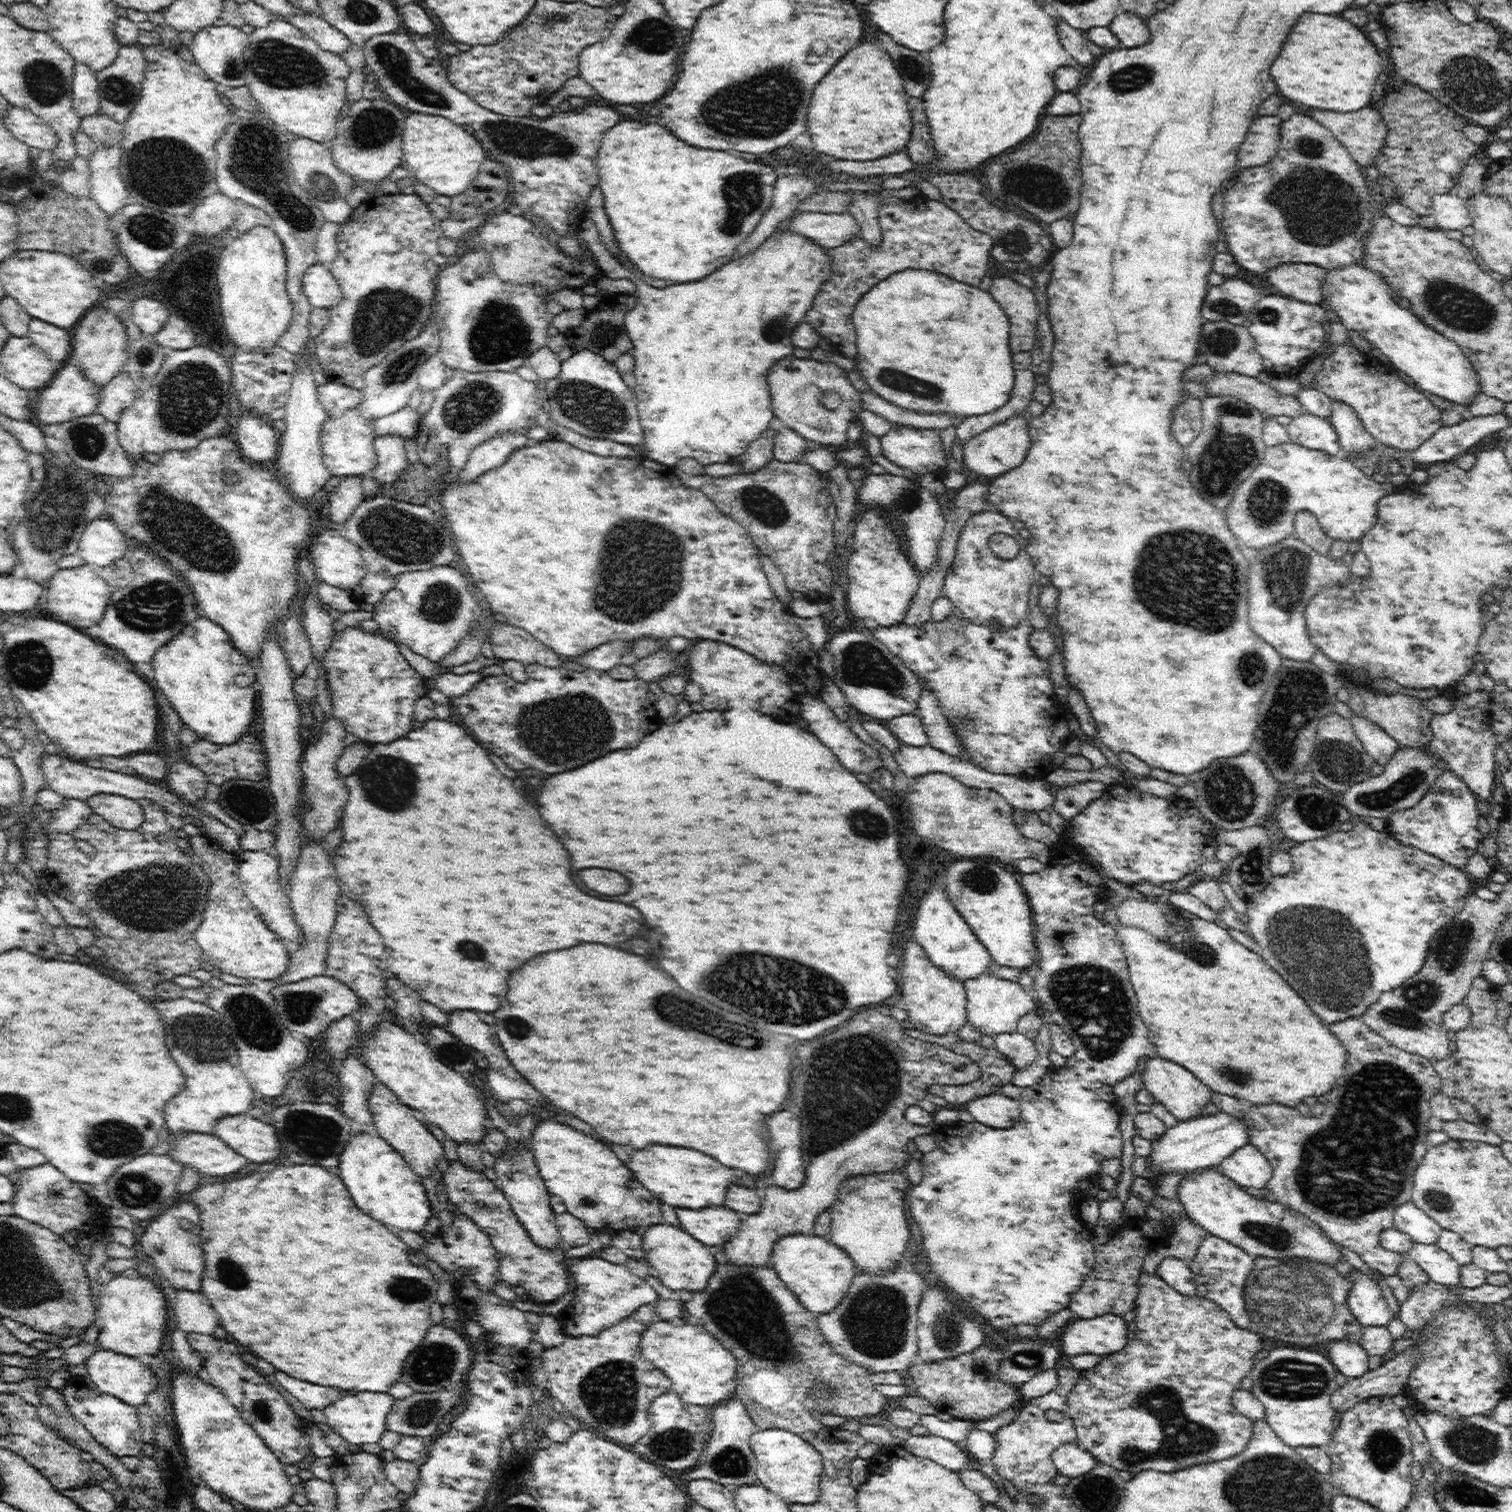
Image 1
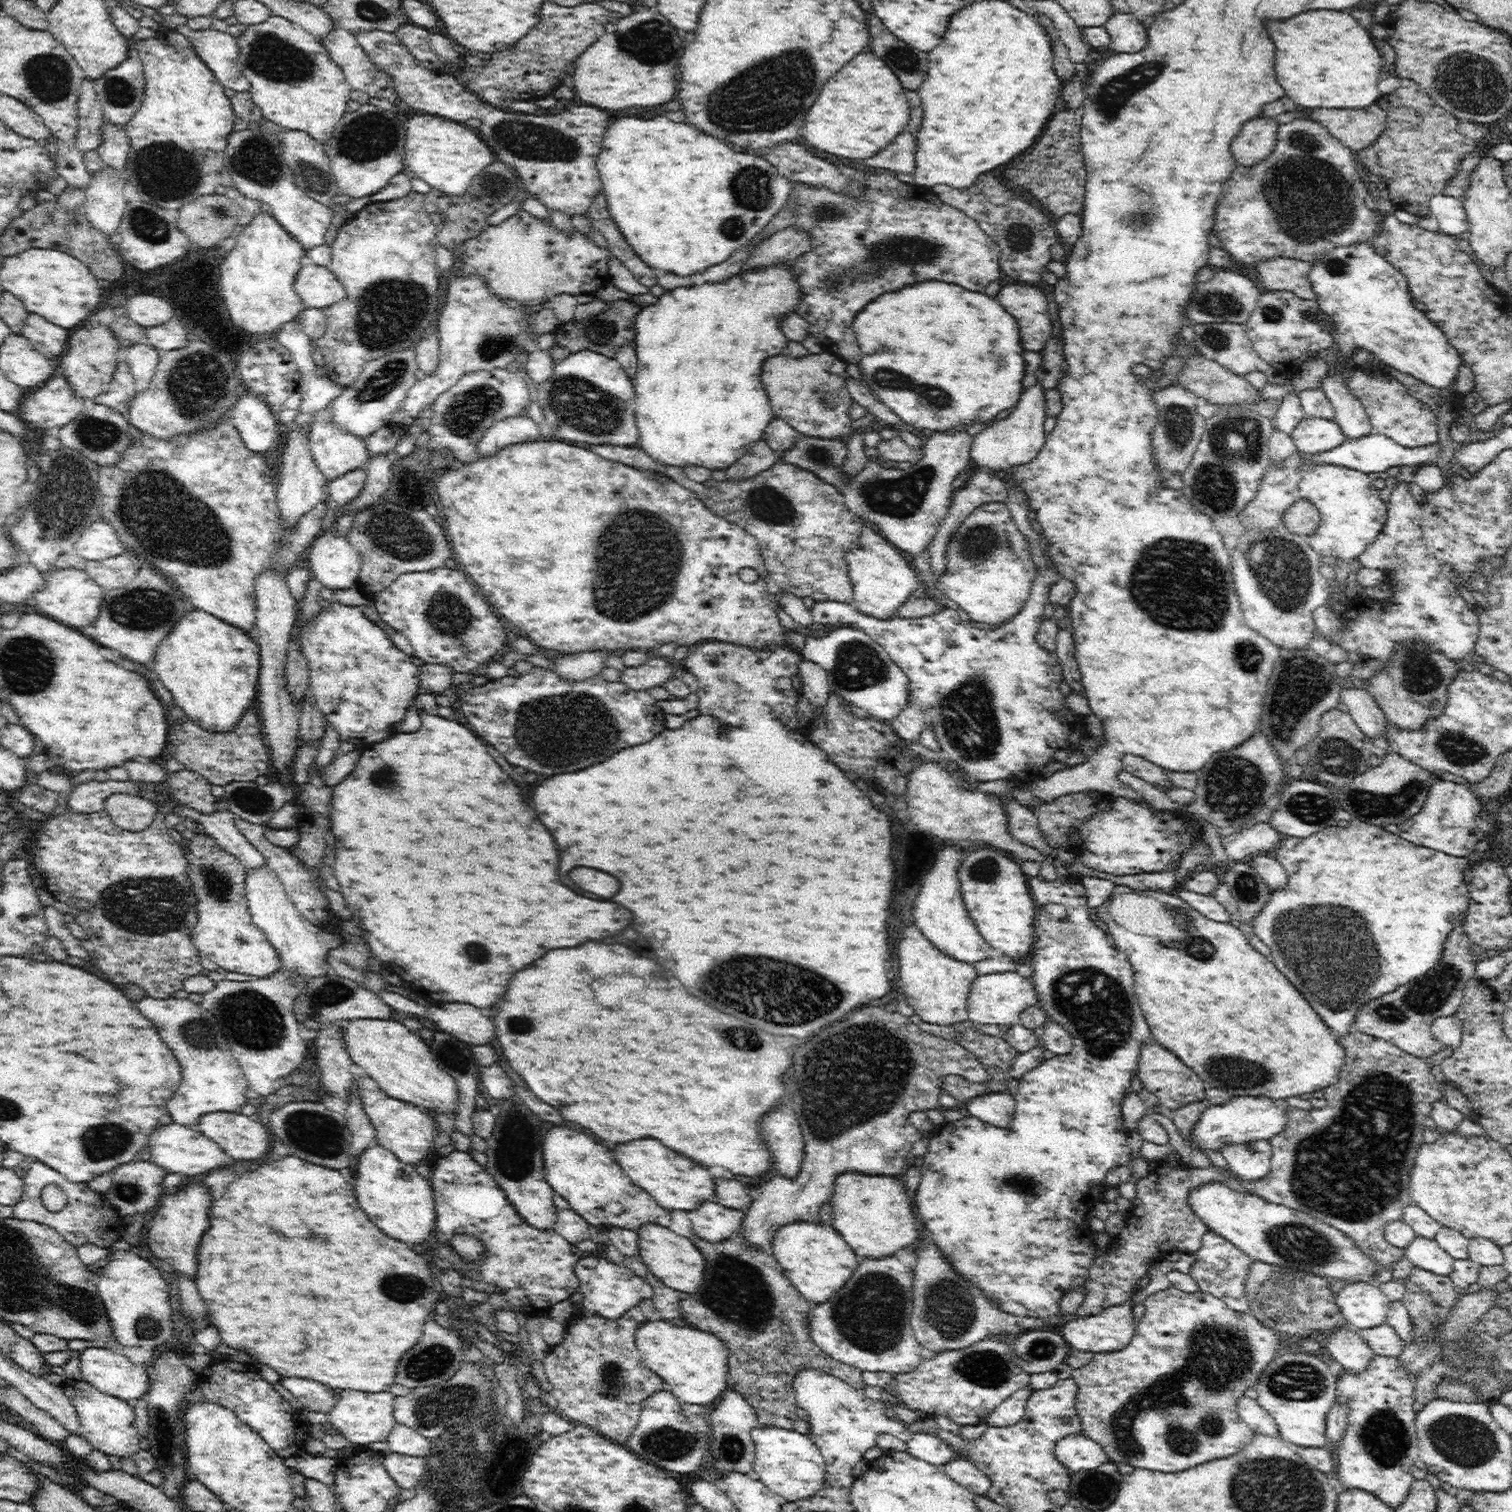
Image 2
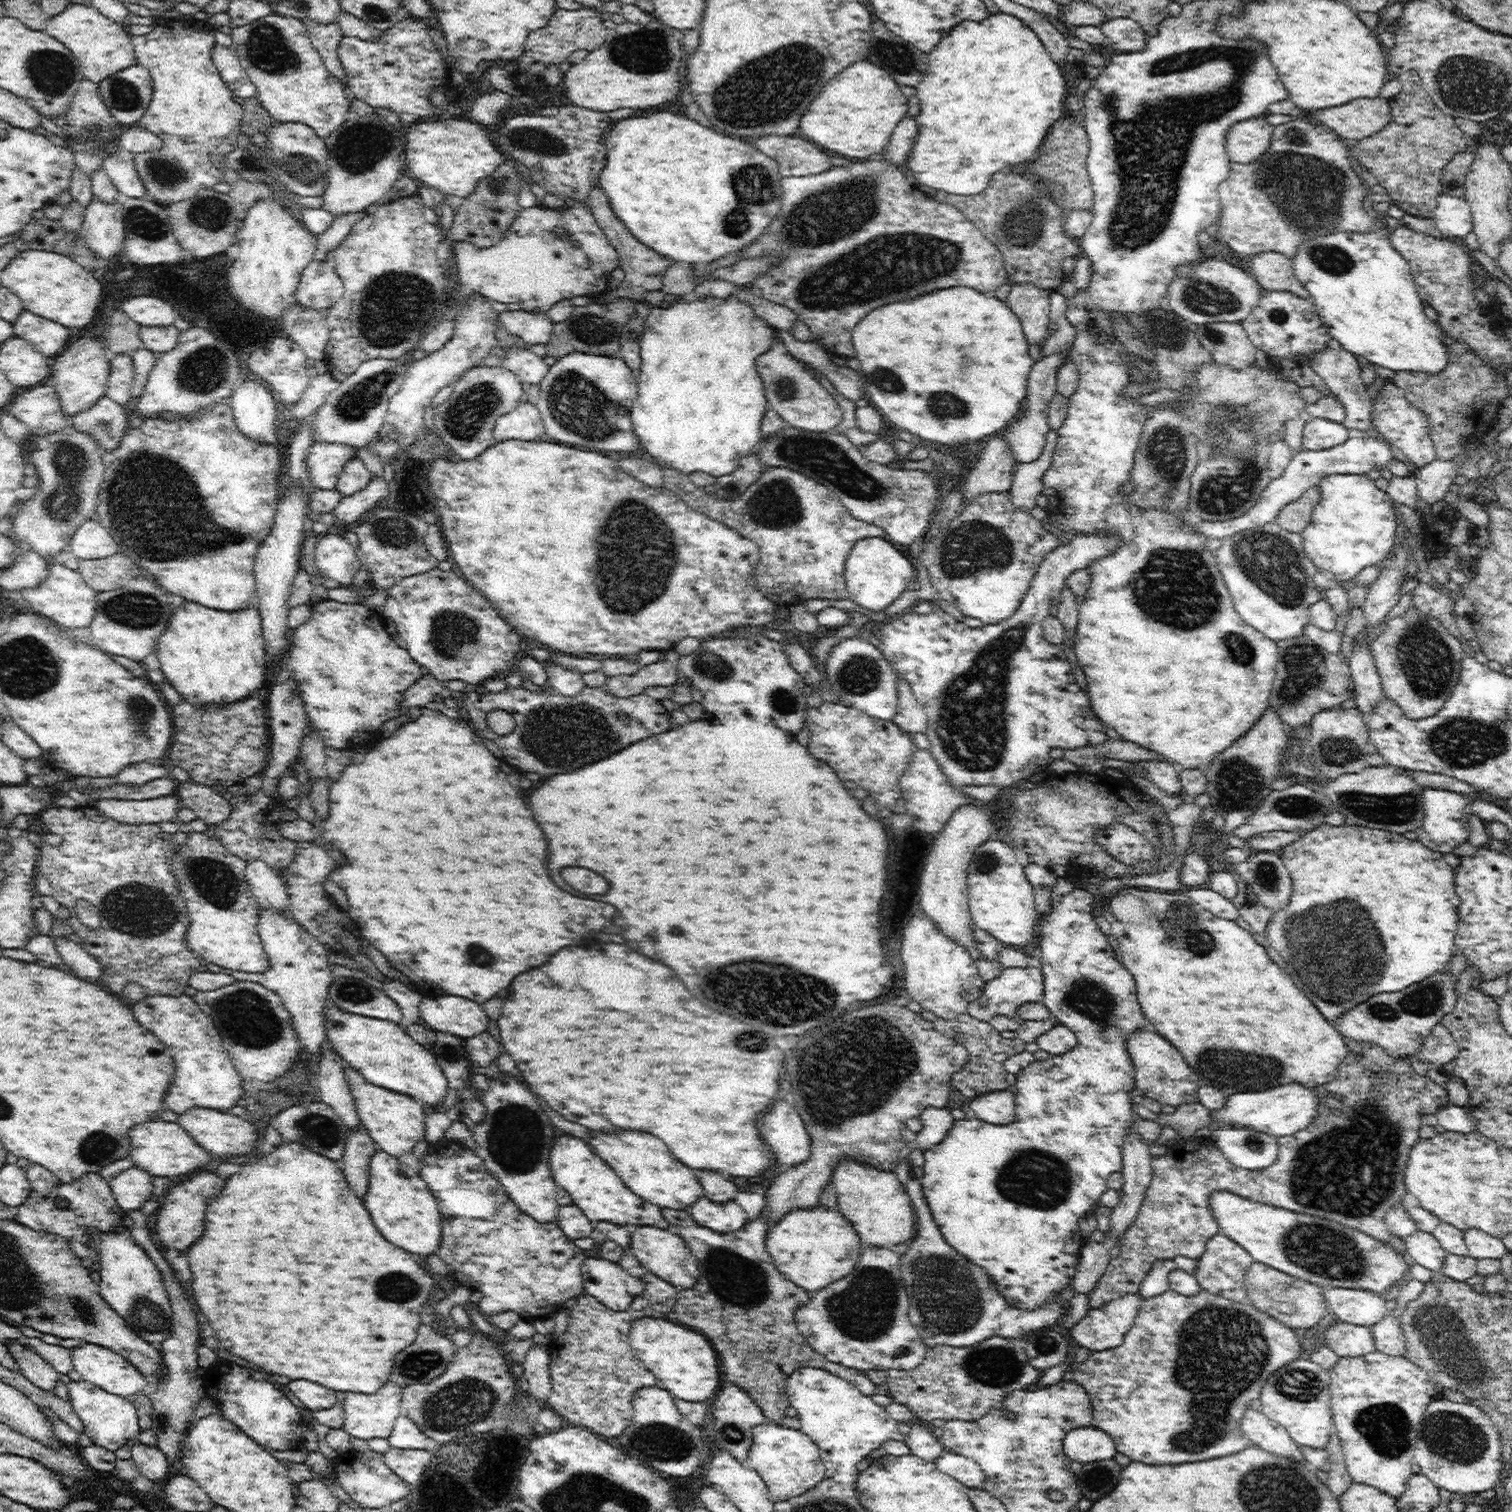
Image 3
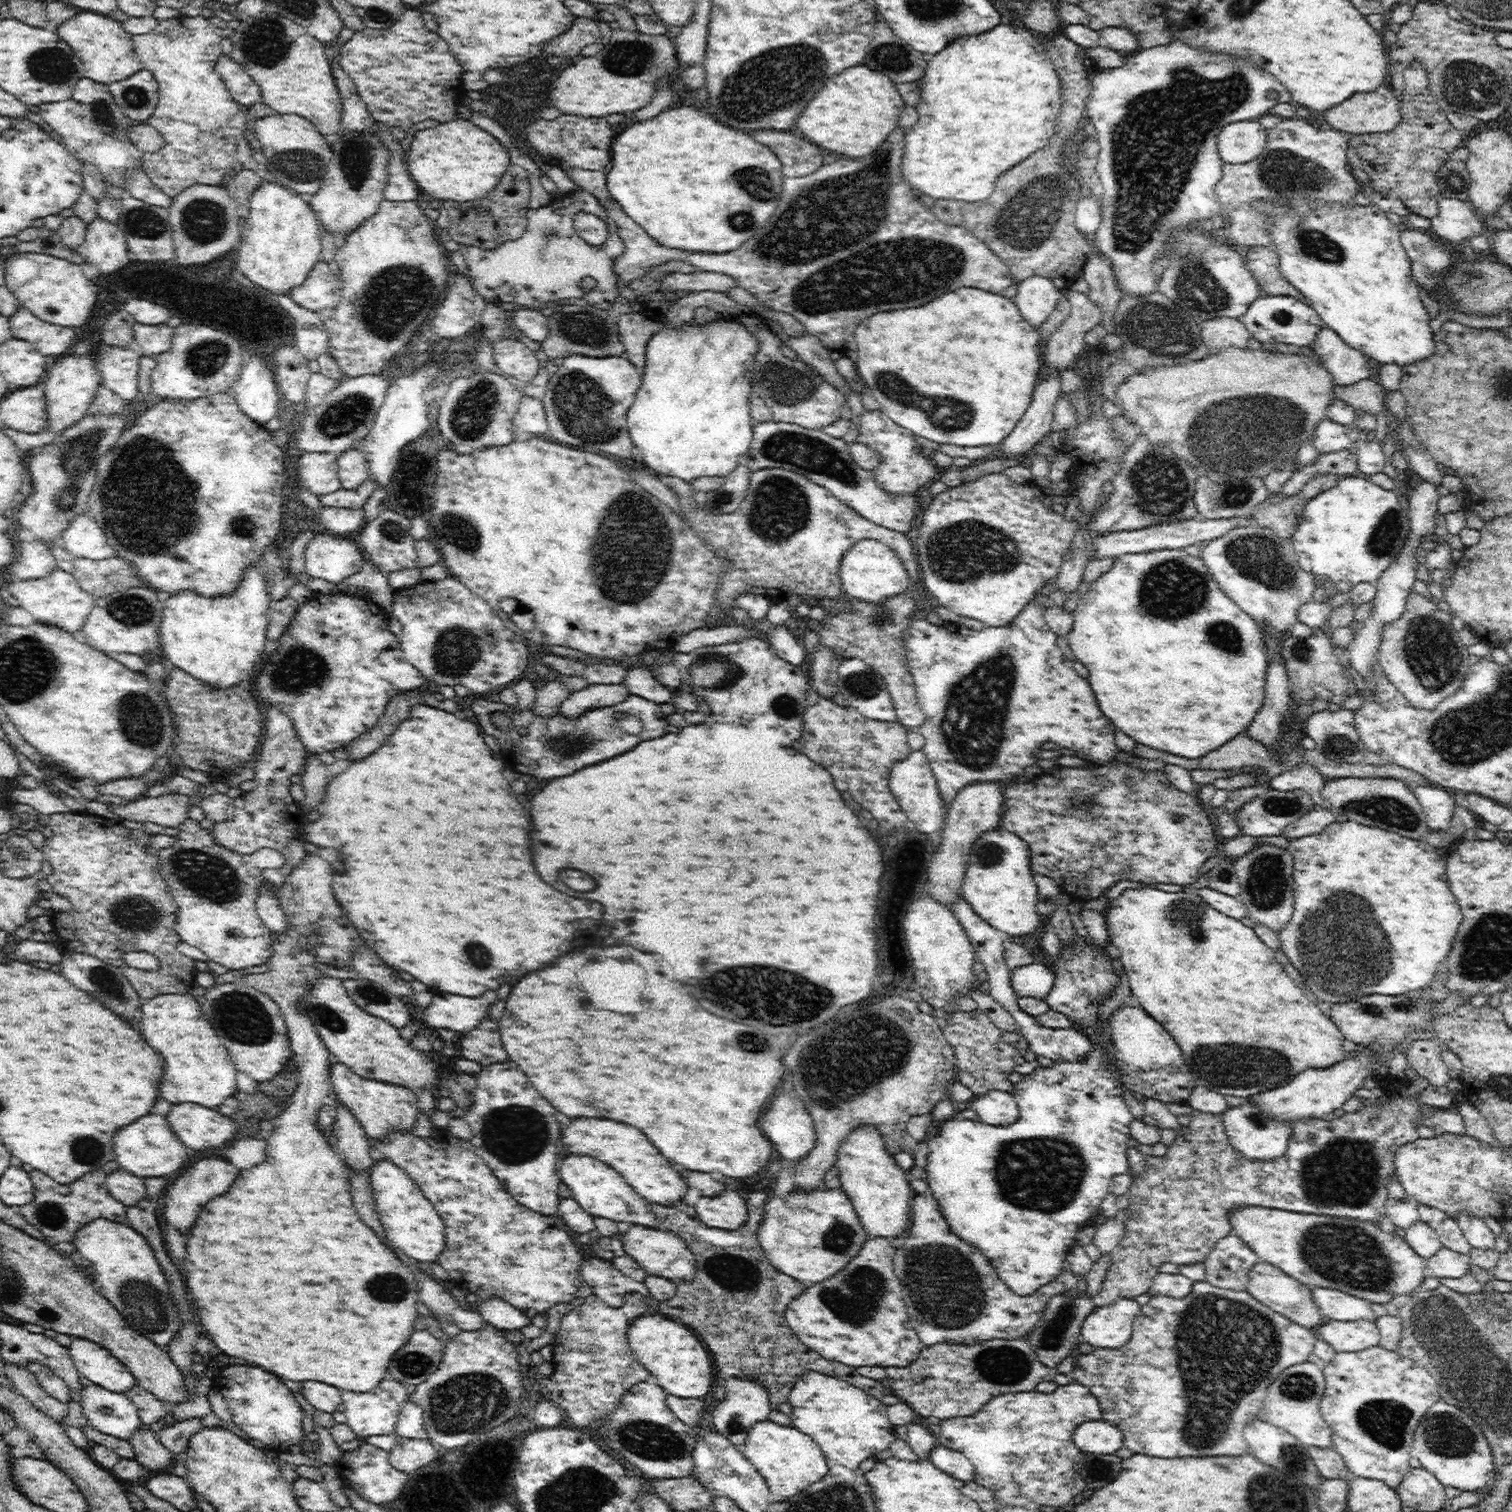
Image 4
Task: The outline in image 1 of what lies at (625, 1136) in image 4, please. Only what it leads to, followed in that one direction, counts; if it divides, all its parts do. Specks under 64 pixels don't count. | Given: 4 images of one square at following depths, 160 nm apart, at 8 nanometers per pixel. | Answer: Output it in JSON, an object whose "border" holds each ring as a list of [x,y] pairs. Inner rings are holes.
{"border":[[[652,1144],[646,1146],[646,1150],[636,1150],[630,1156],[628,1168],[660,1202],[680,1208],[694,1208],[694,1210],[700,1210],[716,1202],[720,1204],[726,1198],[726,1190],[732,1180],[730,1168],[712,1160],[708,1154],[680,1146],[666,1146],[666,1144]]]}

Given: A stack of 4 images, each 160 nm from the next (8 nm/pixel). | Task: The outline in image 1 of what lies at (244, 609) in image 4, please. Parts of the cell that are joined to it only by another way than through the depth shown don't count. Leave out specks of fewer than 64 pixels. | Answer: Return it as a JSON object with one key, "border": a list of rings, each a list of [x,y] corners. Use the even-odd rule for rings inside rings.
{"border":[[[202,616],[196,622],[190,622],[190,626],[182,630],[182,634],[156,651],[150,666],[154,668],[154,672],[150,674],[154,678],[152,684],[161,689],[172,708],[178,712],[182,723],[187,724],[200,739],[214,744],[232,744],[247,733],[258,697],[257,667],[252,666],[250,657],[238,651],[230,635],[218,623]]]}

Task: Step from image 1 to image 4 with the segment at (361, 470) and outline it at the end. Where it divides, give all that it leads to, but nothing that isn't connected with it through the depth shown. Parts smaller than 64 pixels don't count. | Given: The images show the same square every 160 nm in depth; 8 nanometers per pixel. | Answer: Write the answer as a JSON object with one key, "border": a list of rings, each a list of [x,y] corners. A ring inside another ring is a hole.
{"border":[[[301,452],[297,460],[298,478],[317,496],[340,491],[337,455],[329,452]]]}

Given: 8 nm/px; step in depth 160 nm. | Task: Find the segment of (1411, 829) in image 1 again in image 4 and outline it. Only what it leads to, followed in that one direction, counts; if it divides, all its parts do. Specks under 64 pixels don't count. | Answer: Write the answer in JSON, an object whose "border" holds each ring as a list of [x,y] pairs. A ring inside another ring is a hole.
{"border":[[[1418,785],[1413,788],[1431,831],[1448,831],[1450,821],[1458,806],[1454,796],[1442,787],[1434,785]]]}

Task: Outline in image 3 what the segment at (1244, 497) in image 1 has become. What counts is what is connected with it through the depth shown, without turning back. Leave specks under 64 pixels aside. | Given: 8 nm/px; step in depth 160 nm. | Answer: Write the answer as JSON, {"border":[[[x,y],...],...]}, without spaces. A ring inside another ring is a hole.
{"border":[[[1334,474],[1324,476],[1318,484],[1321,499],[1314,507],[1312,520],[1303,530],[1303,549],[1306,556],[1320,571],[1327,573],[1332,582],[1346,582],[1354,579],[1362,568],[1381,565],[1396,540],[1396,514],[1394,501],[1388,497],[1385,490],[1380,490],[1374,480],[1367,475]]]}

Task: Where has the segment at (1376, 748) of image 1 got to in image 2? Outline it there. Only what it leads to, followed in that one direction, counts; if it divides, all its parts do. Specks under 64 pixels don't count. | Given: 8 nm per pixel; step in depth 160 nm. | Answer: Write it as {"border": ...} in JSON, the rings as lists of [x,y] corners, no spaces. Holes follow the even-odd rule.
{"border":[[[1350,688],[1341,694],[1341,703],[1346,704],[1349,715],[1358,729],[1369,738],[1384,738],[1388,734],[1388,718],[1379,708],[1366,688]]]}

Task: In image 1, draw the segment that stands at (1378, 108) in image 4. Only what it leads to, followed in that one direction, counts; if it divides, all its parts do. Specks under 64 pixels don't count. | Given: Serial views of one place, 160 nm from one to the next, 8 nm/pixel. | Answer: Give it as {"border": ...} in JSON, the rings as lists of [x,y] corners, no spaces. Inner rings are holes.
{"border":[[[1373,107],[1354,112],[1320,109],[1314,110],[1311,117],[1333,132],[1359,165],[1372,166],[1381,153],[1387,126],[1380,111]]]}

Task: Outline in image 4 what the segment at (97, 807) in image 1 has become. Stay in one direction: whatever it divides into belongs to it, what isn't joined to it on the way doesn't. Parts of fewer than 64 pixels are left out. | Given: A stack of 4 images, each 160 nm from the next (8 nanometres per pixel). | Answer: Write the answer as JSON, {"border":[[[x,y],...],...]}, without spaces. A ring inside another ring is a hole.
{"border":[[[165,793],[156,797],[140,797],[125,806],[108,804],[120,820],[154,822],[163,827],[180,826],[188,818],[190,797],[185,794]]]}

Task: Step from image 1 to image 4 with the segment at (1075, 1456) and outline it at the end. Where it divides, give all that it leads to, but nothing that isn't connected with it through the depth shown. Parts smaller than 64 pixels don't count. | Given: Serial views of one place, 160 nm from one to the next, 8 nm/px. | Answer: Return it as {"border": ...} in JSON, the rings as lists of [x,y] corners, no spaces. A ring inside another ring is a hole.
{"border":[[[1102,1418],[1078,1426],[1072,1441],[1084,1453],[1115,1453],[1123,1446],[1122,1432]]]}

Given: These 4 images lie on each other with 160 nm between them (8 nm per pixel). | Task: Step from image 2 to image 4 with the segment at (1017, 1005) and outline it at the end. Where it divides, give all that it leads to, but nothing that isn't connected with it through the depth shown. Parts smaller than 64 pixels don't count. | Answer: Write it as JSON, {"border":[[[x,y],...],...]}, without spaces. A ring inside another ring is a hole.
{"border":[[[1040,963],[1020,966],[1011,971],[1010,984],[1018,998],[1044,999],[1054,986],[1054,971]]]}

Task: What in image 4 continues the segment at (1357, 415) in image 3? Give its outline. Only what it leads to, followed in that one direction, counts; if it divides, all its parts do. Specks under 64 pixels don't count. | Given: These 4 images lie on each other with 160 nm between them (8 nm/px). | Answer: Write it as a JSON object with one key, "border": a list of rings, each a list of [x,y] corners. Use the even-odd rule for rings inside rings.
{"border":[[[1322,328],[1308,350],[1314,350],[1318,360],[1330,370],[1337,385],[1348,386],[1372,376],[1364,353],[1350,348],[1330,328]]]}

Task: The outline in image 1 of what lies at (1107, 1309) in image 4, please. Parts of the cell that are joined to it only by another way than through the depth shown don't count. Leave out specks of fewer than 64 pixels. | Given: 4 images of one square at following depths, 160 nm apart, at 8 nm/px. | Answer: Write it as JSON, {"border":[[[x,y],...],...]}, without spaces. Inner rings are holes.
{"border":[[[1105,1314],[1072,1322],[1062,1336],[1062,1350],[1068,1358],[1077,1354],[1109,1355],[1128,1343],[1127,1322],[1121,1316]]]}

